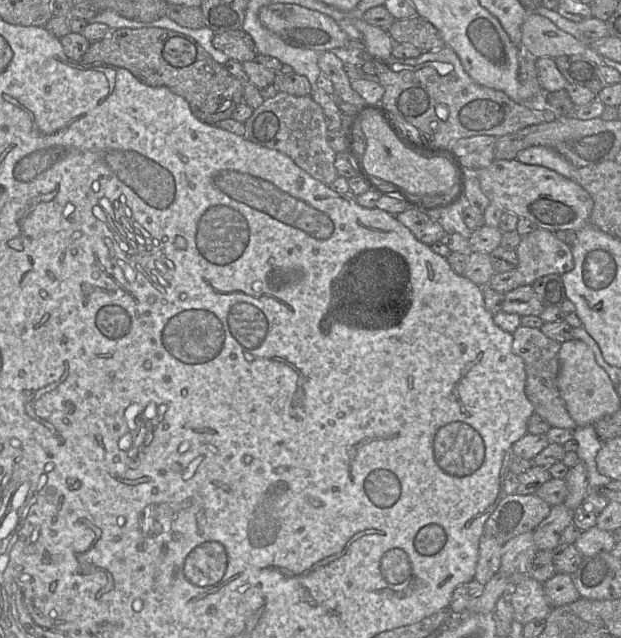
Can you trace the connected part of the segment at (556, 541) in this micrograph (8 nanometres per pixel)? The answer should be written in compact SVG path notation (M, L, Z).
M563 503L552 507L548 517L533 531L537 549L553 551L561 543L561 534L572 523L573 516L574 511Z

